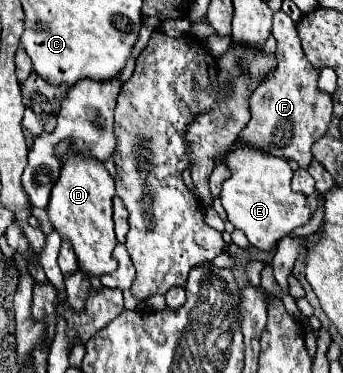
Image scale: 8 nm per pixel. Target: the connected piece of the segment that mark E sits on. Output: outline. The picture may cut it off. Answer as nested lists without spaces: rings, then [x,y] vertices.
[[[235,149],[233,153],[229,153],[227,161],[231,169],[231,179],[227,179],[221,185],[221,203],[227,211],[229,221],[235,225],[235,229],[241,229],[247,235],[253,247],[271,251],[285,235],[289,235],[293,229],[307,225],[311,221],[311,209],[309,209],[307,197],[291,189],[291,167],[287,165],[285,159],[273,157],[267,153],[257,153],[257,149],[239,149],[239,151]]]

